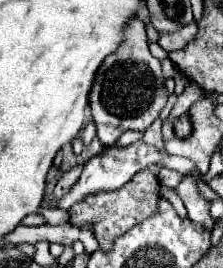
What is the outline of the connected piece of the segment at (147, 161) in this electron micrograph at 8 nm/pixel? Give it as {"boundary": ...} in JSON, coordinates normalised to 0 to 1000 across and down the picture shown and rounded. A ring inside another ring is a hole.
{"boundary":[[[619,522],[619,530],[583,537],[583,545],[556,545],[556,552],[493,552],[493,560],[466,560],[448,582],[422,582],[422,590],[377,619],[377,642],[368,642],[359,672],[314,701],[305,724],[287,724],[287,739],[260,754],[260,776],[314,784],[341,754],[377,746],[377,739],[404,731],[404,724],[484,716],[484,709],[538,709],[565,679],[592,672],[592,657],[601,657],[619,634],[637,634],[637,627],[655,627],[655,619],[673,619],[673,612],[717,612],[717,619],[798,634],[798,642],[816,642],[825,657],[843,657],[843,649],[888,649],[888,642],[870,634],[861,597],[735,575],[735,567],[717,567],[700,545],[673,545],[673,537],[646,537],[637,522]]]}

